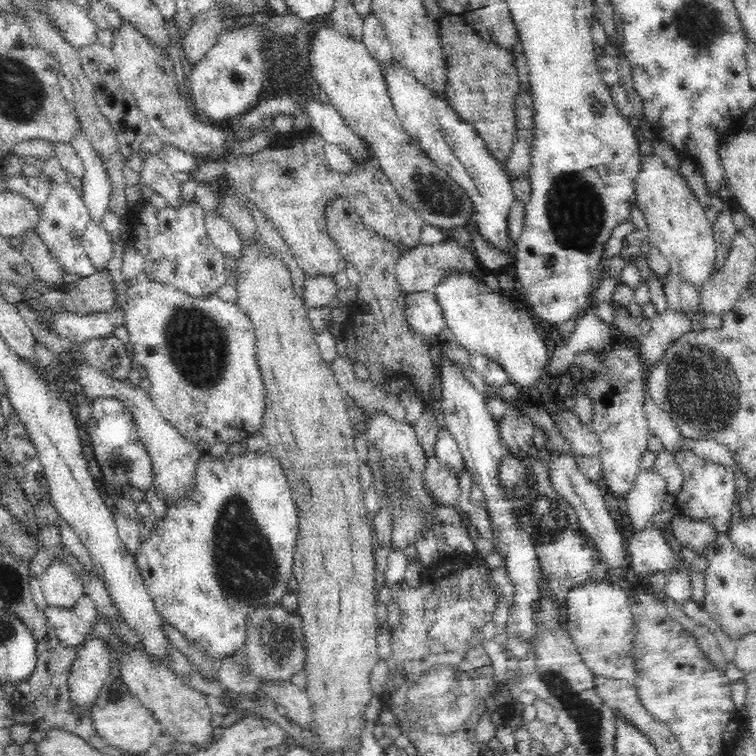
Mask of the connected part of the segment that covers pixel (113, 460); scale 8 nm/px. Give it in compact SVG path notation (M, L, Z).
M100 397L91 403L91 417L87 421L89 441L94 451L103 482L113 496L123 494L122 486L129 484L134 488L148 491L153 486L153 466L145 447L139 439L135 417L131 409L116 397Z

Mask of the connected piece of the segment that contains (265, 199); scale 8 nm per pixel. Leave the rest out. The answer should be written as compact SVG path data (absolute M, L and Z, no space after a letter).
M309 128L307 131L293 130L290 134L279 138L277 143L258 152L239 156L230 155L226 158L224 166L227 188L240 197L250 198L250 202L258 206L258 210L262 210L262 215L266 214L267 222L270 222L278 233L282 234L282 239L294 254L296 263L306 276L333 276L338 270L345 268L346 260L337 251L336 242L332 240L326 221L327 205L338 197L344 197L350 202L354 211L362 218L364 226L388 237L402 251L419 246L425 221L401 200L384 172L373 161L366 161L364 158L356 161L350 173L334 171L326 159L325 144L325 140Z

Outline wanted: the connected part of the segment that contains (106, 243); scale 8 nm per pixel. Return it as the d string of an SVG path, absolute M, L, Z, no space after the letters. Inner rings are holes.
M91 221L81 237L83 248L96 268L105 268L114 254L111 236L98 222Z

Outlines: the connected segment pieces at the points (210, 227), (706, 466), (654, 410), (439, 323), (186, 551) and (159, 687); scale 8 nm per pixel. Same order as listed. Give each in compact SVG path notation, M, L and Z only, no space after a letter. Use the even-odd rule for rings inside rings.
M206 212L206 214L206 229L212 243L226 256L240 258L243 255L245 245L237 231L232 229L232 226L229 226L225 218L218 213Z
M679 448L674 452L676 462L683 472L684 482L676 500L681 506L682 514L695 521L710 521L720 533L727 532L732 516L732 506L737 496L737 486L732 468L716 463L708 463L694 452L685 452Z
M650 395L644 401L644 410L648 423L648 434L658 436L665 448L675 449L685 443L671 416L657 405Z
M434 291L410 293L406 298L406 317L407 323L428 339L436 338L447 325Z
M244 448L240 454L228 454L227 452L219 458L214 458L204 452L198 458L196 468L192 472L192 484L185 489L185 493L178 496L176 500L165 500L168 505L164 518L157 519L156 528L152 530L148 540L141 541L133 551L139 571L144 579L145 587L154 601L157 611L163 616L164 622L180 631L185 637L190 648L197 648L201 655L215 661L217 665L220 660L231 659L234 655L239 655L248 644L248 627L251 627L251 612L268 609L272 604L282 602L282 596L288 592L288 582L294 572L293 558L299 531L299 515L295 507L295 499L291 493L291 485L287 479L282 461L275 454L270 454L270 450L252 451Z
M137 646L124 652L122 656L116 655L115 651L115 657L120 666L118 679L130 694L140 698L143 706L151 711L154 719L161 725L163 732L174 736L180 744L196 744L199 749L211 747L214 728L210 726L210 719L213 715L206 695L185 686L182 678L178 678L164 664L151 662Z

